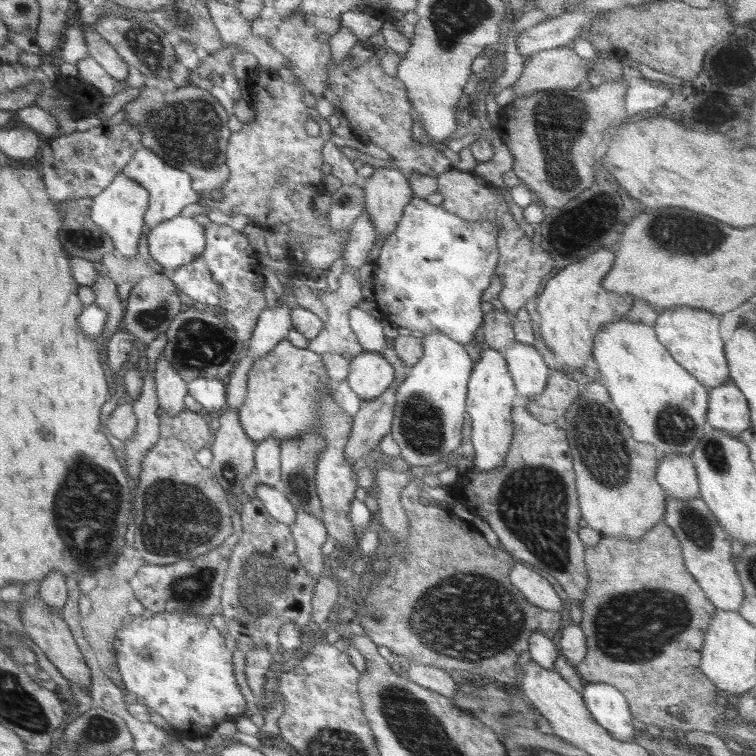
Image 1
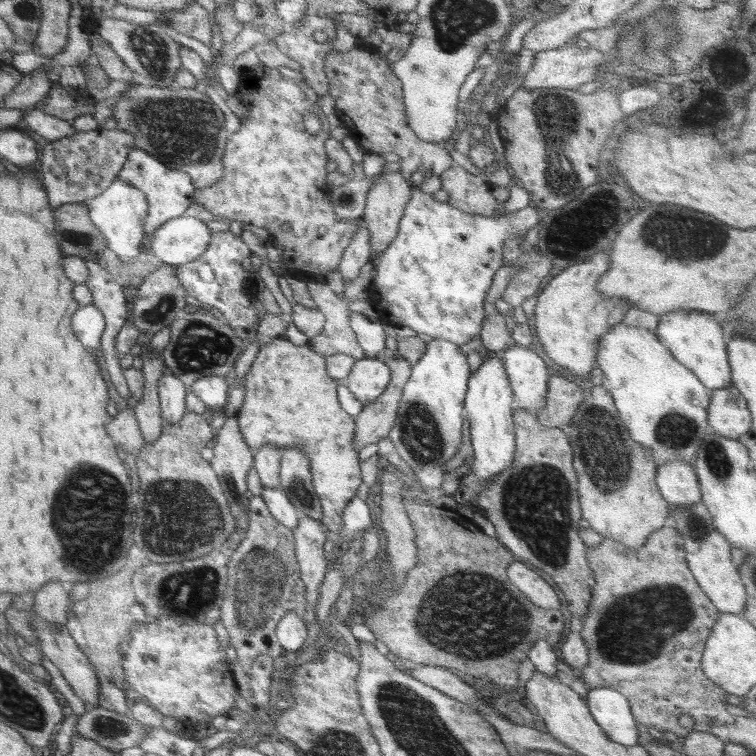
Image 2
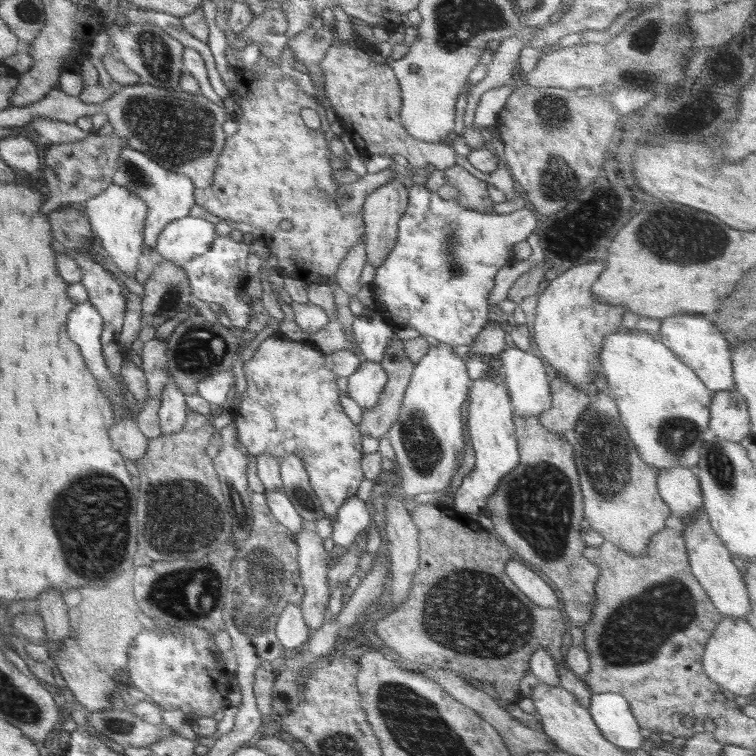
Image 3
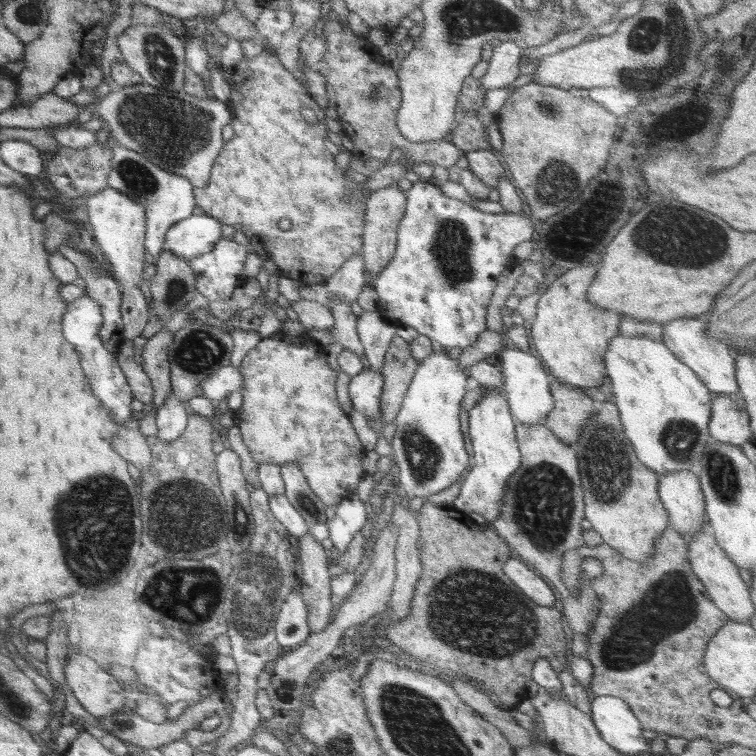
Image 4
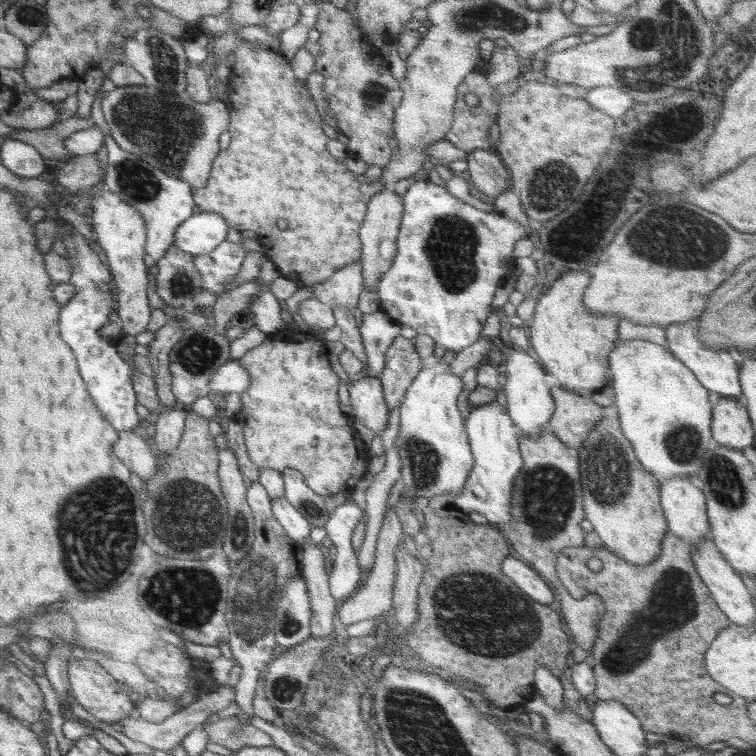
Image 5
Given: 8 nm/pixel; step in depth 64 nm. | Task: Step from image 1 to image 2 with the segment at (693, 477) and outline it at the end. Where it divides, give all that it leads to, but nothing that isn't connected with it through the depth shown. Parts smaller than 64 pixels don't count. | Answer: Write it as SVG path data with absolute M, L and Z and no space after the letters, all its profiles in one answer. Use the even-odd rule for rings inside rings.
M674 461L659 465L655 481L670 508L685 507L701 500L699 480L691 462Z

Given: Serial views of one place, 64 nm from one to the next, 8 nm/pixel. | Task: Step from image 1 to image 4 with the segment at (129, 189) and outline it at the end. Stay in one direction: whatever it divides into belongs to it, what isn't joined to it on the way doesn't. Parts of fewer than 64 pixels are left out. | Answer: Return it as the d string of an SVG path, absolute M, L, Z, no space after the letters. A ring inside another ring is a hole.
M107 187L83 201L83 217L93 238L98 242L103 256L112 266L112 275L121 290L120 314L123 320L123 340L133 340L142 334L150 320L148 302L139 286L144 283L145 267L145 210L141 204L128 198L122 191Z

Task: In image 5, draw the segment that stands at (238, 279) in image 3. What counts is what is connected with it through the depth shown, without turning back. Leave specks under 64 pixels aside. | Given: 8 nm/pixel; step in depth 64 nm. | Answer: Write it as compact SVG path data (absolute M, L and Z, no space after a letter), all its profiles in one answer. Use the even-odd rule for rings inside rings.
M222 242L209 254L196 255L194 267L202 275L202 288L216 296L227 292L225 283L230 283L240 272L247 251L242 245Z

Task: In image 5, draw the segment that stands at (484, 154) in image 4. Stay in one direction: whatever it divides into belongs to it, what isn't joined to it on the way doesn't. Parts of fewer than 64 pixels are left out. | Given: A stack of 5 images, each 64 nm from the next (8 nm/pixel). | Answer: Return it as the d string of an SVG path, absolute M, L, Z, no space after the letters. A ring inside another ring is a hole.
M494 149L473 150L467 153L465 160L472 180L478 182L475 185L478 191L497 197L503 190L511 188L511 176L505 173L504 162Z

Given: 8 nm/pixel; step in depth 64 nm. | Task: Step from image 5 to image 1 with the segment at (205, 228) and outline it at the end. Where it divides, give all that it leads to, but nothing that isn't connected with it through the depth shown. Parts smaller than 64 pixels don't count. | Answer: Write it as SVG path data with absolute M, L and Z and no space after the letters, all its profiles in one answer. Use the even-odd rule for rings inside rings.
M188 216L157 224L147 237L150 256L168 273L193 262L206 248L204 227Z

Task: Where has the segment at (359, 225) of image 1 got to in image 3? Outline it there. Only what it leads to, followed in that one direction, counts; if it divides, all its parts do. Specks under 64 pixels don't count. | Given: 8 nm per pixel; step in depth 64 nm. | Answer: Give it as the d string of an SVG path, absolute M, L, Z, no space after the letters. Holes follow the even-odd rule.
M360 240L360 244L356 244L346 258L342 260L337 272L333 275L339 287L346 291L346 294L354 298L360 290L360 276L366 264L366 250L364 248L365 240Z

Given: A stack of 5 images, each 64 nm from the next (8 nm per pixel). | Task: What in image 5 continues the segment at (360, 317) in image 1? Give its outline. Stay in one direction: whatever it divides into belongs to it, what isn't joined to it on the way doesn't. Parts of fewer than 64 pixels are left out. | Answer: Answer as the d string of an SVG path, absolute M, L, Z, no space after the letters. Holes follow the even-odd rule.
M381 310L363 314L359 331L365 348L363 357L368 374L366 378L379 378L385 368L386 351L392 341L400 335L402 324L388 317Z

